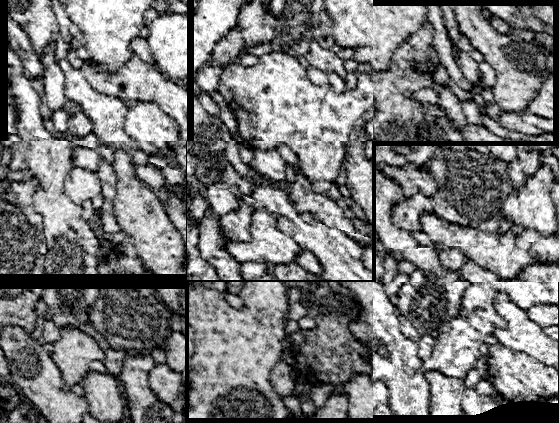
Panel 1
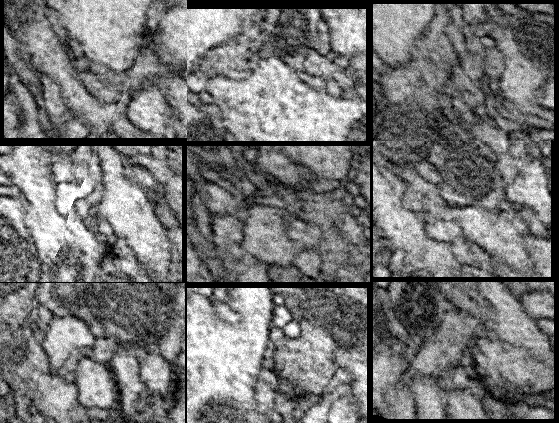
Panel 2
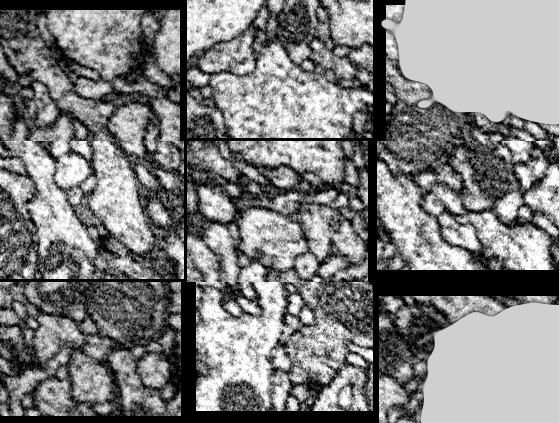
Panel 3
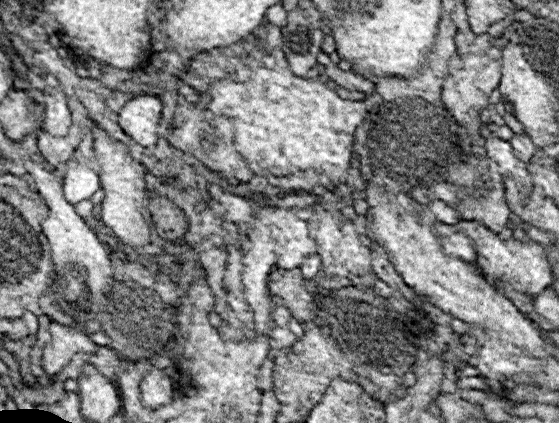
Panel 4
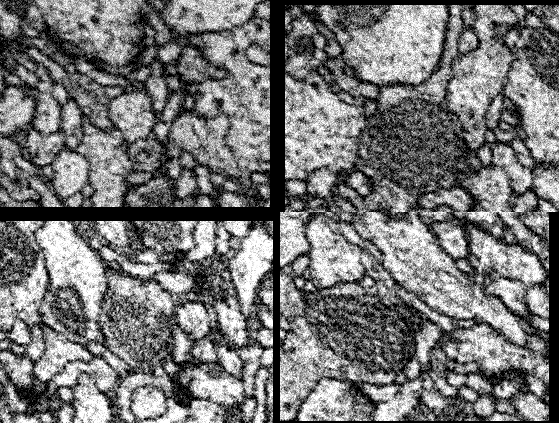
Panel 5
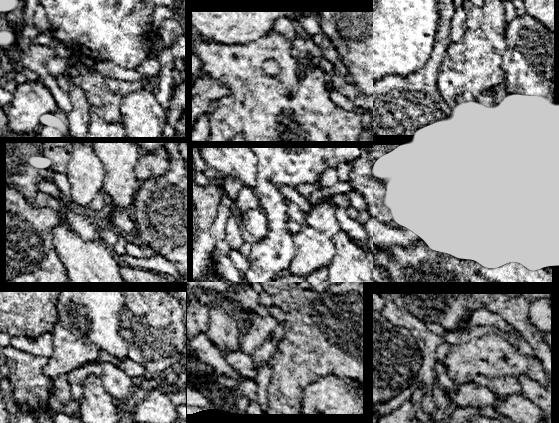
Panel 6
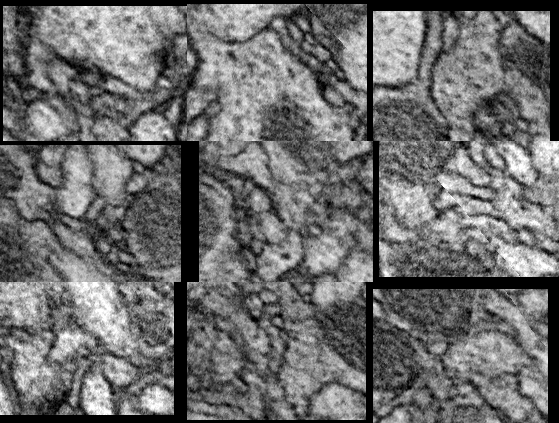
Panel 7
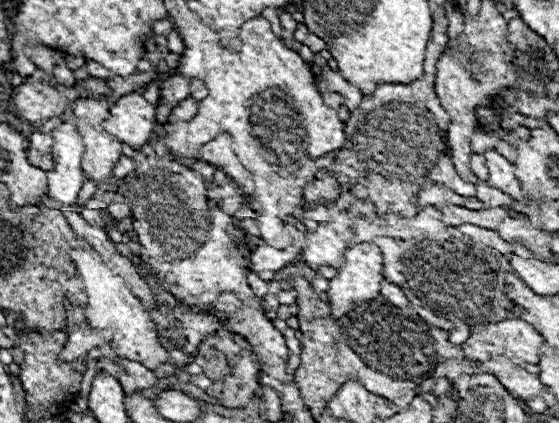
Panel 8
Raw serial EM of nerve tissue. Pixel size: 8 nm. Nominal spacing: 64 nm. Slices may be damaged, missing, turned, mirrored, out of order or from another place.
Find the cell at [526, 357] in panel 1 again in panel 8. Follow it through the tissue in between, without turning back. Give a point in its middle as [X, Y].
[516, 338]

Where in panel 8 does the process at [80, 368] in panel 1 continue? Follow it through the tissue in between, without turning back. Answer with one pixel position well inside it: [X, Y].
[82, 337]

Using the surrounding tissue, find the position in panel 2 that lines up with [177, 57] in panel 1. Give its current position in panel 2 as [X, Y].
[182, 51]

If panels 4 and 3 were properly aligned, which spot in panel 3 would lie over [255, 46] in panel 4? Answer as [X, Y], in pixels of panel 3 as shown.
[255, 38]

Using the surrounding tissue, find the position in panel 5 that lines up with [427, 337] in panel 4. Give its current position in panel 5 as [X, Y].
[416, 335]

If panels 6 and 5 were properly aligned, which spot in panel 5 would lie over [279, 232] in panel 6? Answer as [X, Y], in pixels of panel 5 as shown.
[266, 234]

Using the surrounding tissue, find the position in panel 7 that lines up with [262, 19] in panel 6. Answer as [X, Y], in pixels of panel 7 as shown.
[256, 17]

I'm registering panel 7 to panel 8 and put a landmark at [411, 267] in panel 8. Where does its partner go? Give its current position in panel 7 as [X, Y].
[405, 270]

